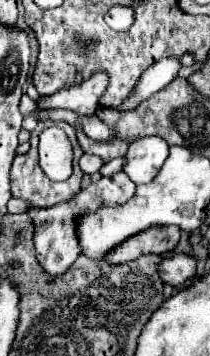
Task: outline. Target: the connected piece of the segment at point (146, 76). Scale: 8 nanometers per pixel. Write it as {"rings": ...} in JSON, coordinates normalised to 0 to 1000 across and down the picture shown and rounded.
{"rings":[[[781,163],[733,177],[681,202],[633,264],[557,309],[633,309],[810,236],[838,219],[857,191],[862,169],[843,163]]]}

